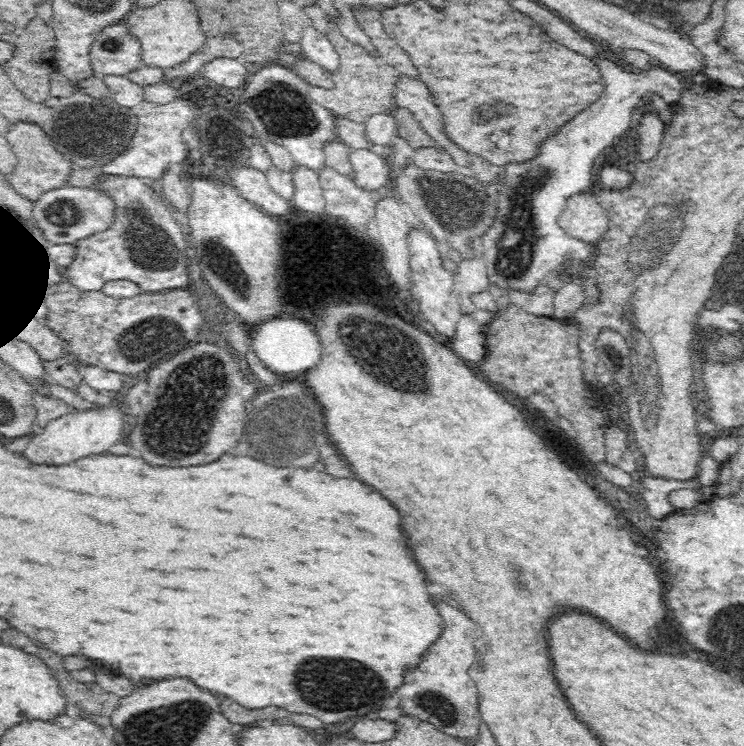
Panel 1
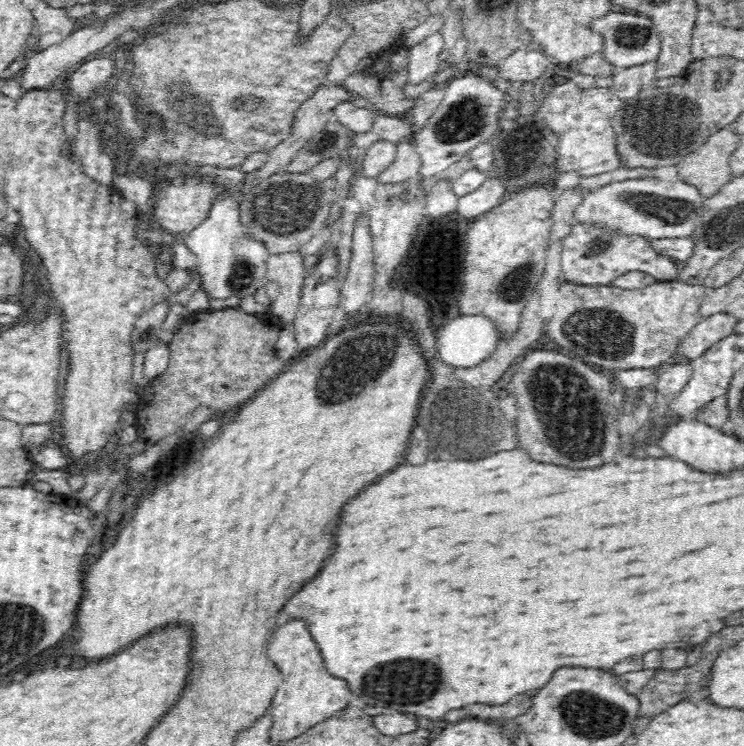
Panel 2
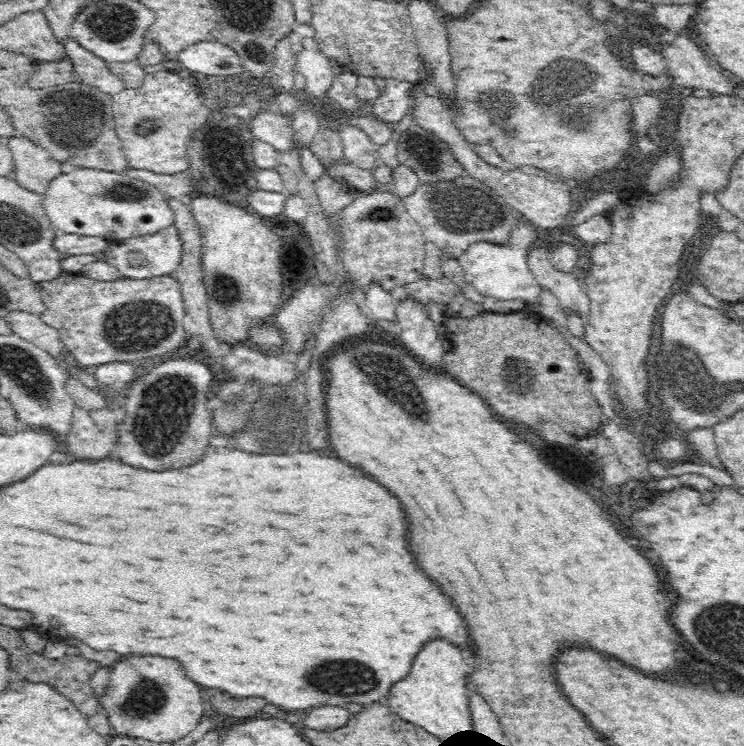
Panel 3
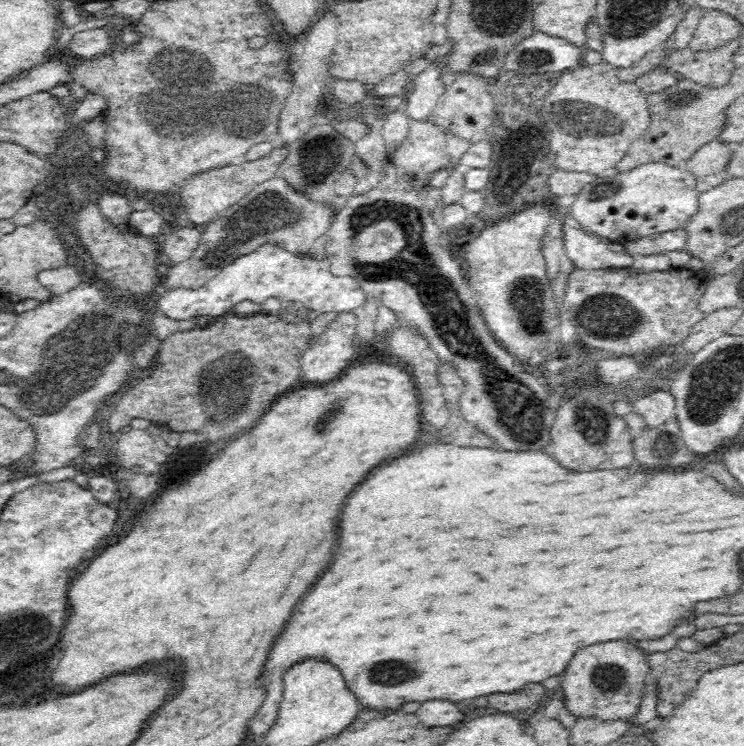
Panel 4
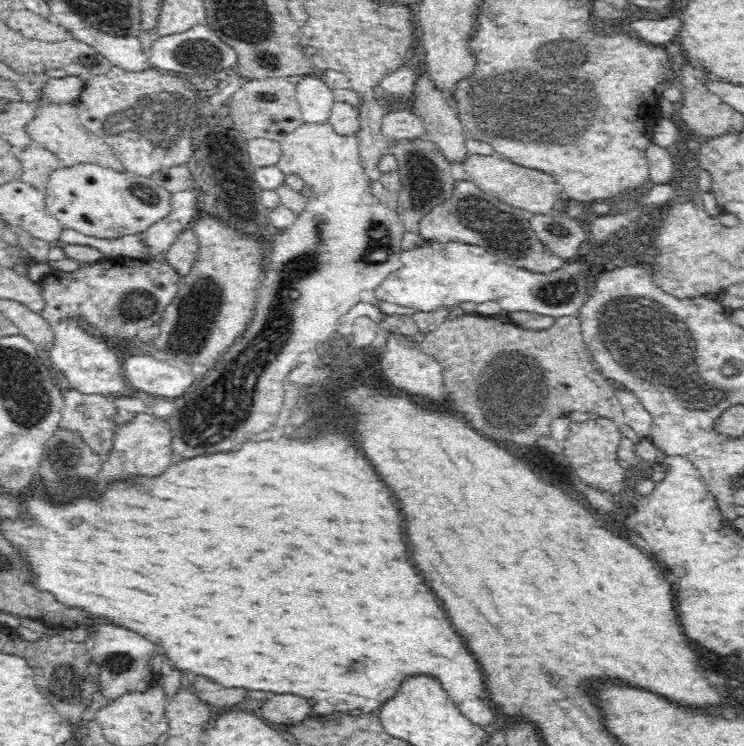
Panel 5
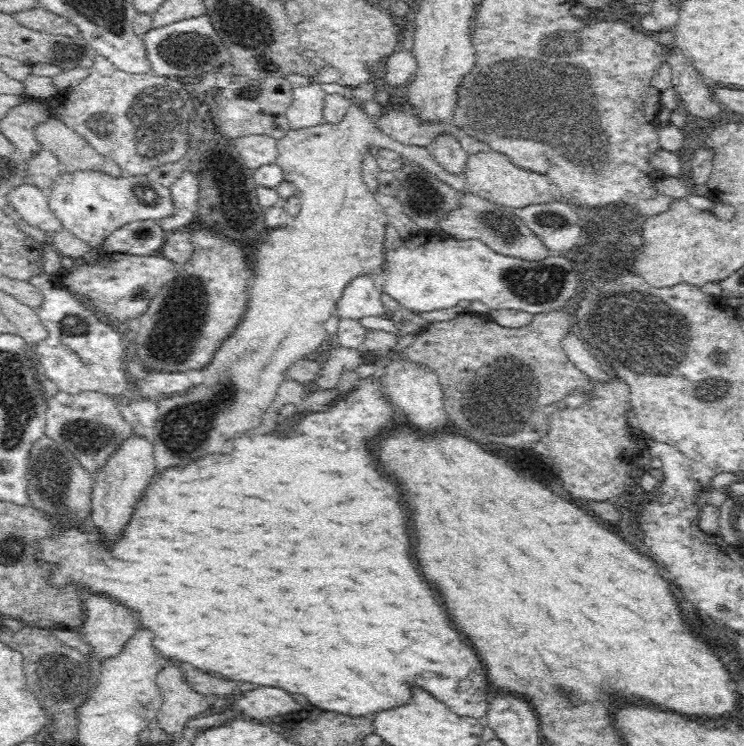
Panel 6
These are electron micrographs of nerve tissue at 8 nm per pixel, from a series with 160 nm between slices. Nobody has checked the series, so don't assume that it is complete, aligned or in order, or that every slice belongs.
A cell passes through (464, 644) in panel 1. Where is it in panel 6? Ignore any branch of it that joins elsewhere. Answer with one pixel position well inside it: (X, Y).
(426, 729)

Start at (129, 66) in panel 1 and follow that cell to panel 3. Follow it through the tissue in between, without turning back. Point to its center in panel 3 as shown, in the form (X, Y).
(115, 27)

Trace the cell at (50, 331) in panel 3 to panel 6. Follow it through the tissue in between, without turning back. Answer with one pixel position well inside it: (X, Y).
(32, 330)

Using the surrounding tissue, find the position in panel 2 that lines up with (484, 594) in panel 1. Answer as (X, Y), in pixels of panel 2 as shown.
(259, 594)

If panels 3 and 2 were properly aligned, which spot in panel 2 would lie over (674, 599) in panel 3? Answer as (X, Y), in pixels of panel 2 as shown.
(69, 599)

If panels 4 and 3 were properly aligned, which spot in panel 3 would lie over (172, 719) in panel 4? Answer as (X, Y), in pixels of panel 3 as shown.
(571, 719)

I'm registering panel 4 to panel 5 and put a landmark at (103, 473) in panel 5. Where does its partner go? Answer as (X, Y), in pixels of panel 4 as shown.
(640, 473)

